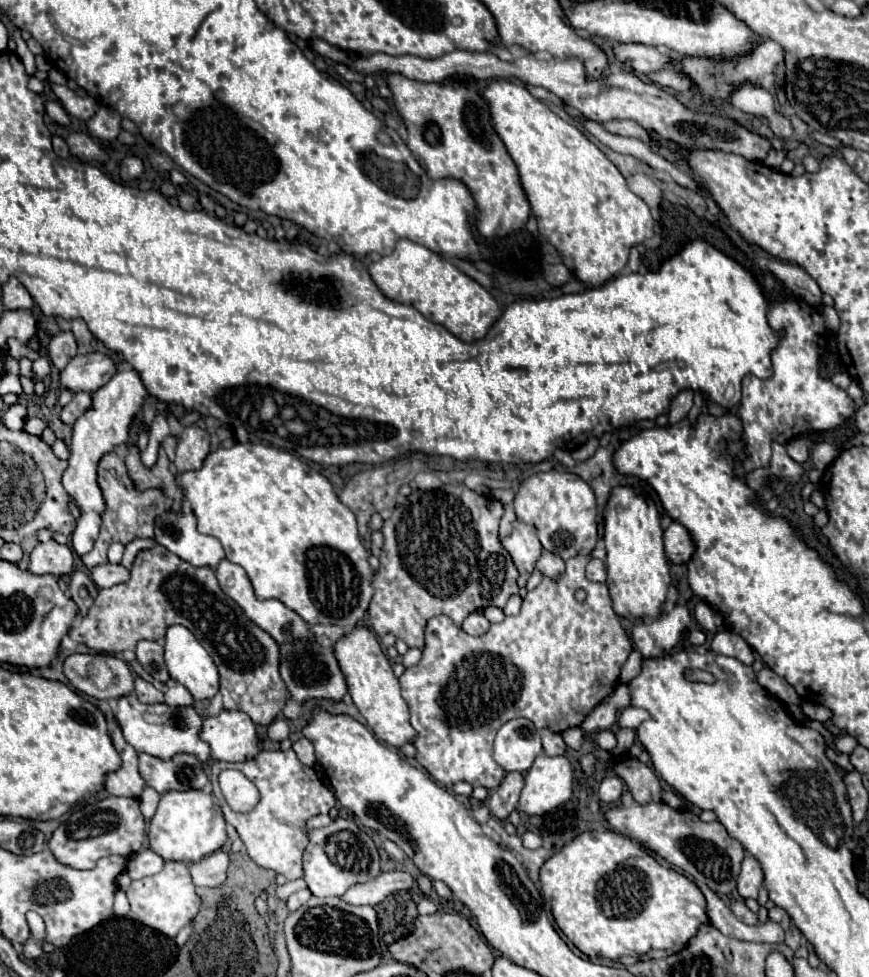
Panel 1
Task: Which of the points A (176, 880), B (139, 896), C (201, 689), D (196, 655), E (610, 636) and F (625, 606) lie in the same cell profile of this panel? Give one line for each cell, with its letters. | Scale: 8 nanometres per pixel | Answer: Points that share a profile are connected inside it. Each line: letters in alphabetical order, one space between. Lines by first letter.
A B
C D
E
F

